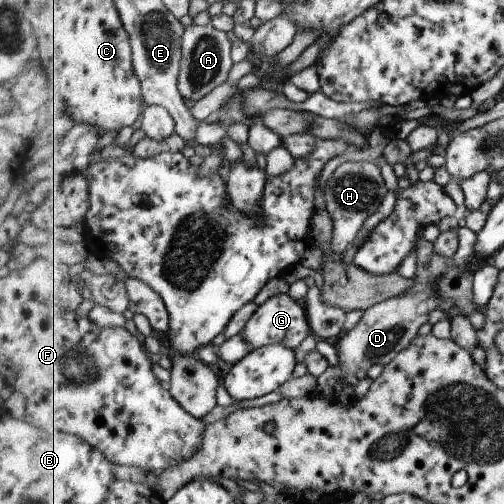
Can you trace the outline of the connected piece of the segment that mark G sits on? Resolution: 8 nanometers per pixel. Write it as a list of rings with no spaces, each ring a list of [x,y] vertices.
[[[281,293],[271,296],[258,307],[257,312],[253,314],[245,326],[243,338],[253,348],[253,351],[257,348],[281,343],[296,350],[309,334],[313,333],[306,309],[301,308],[288,293]]]

